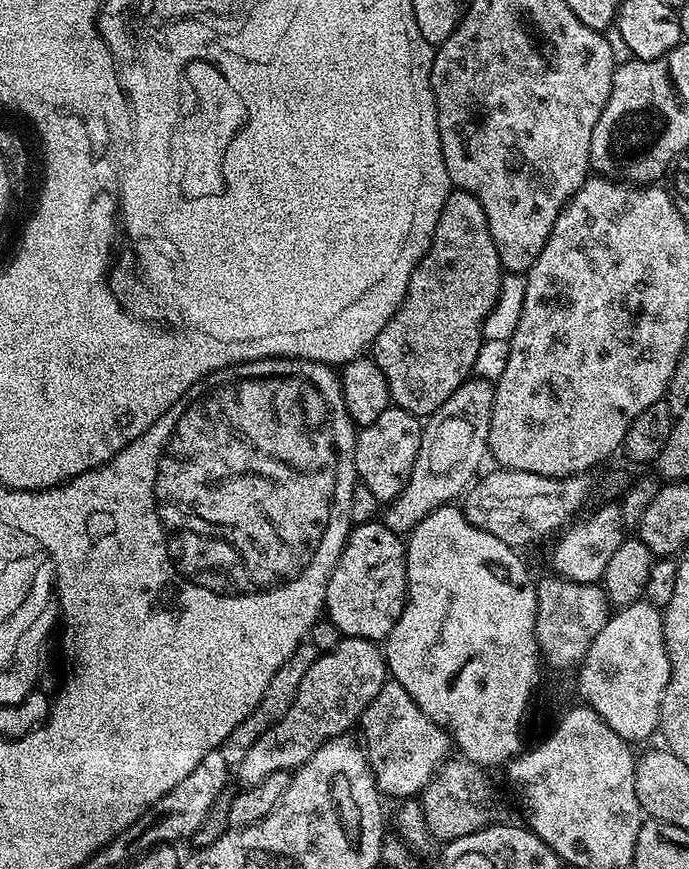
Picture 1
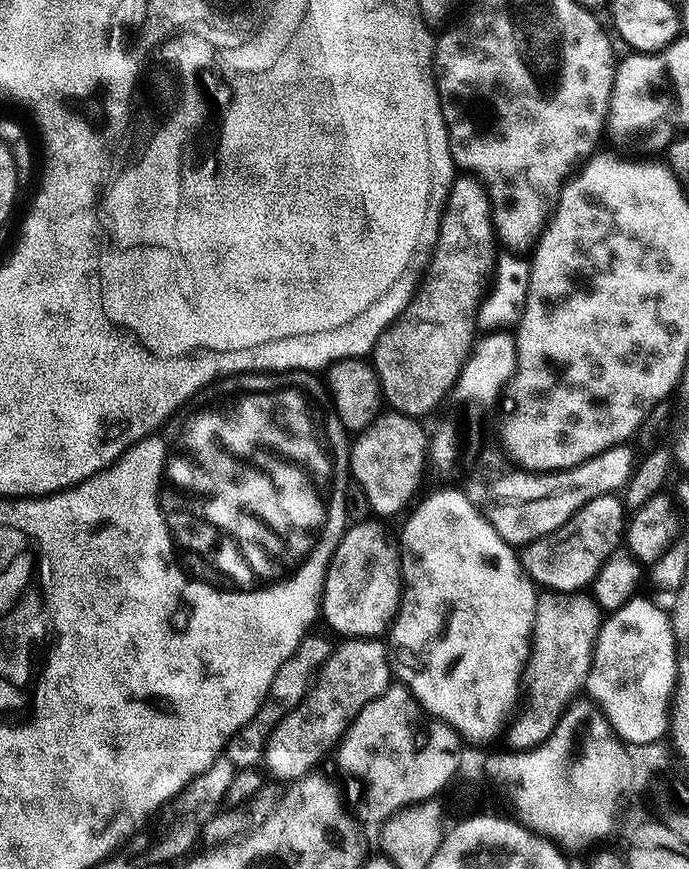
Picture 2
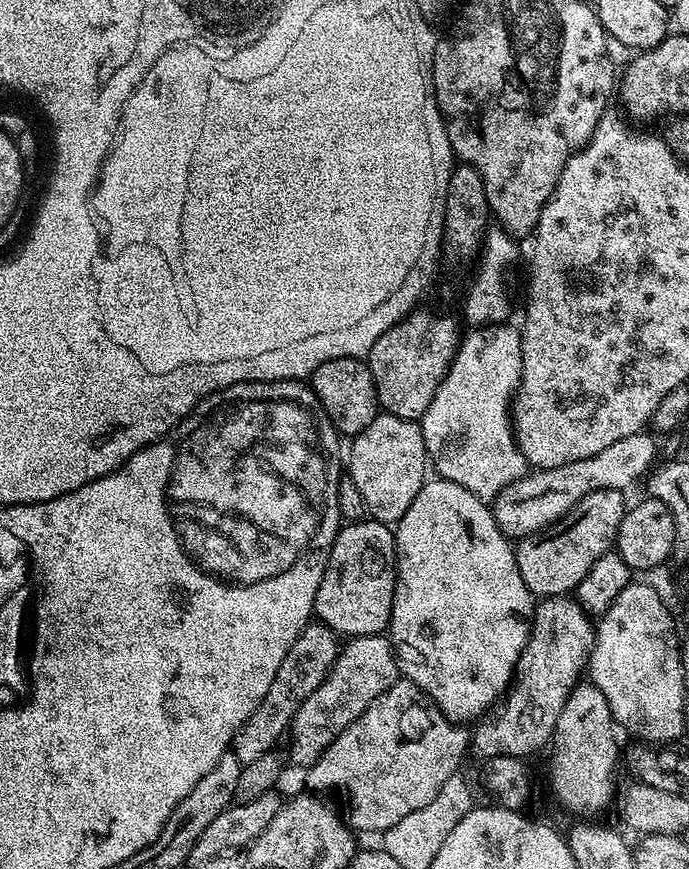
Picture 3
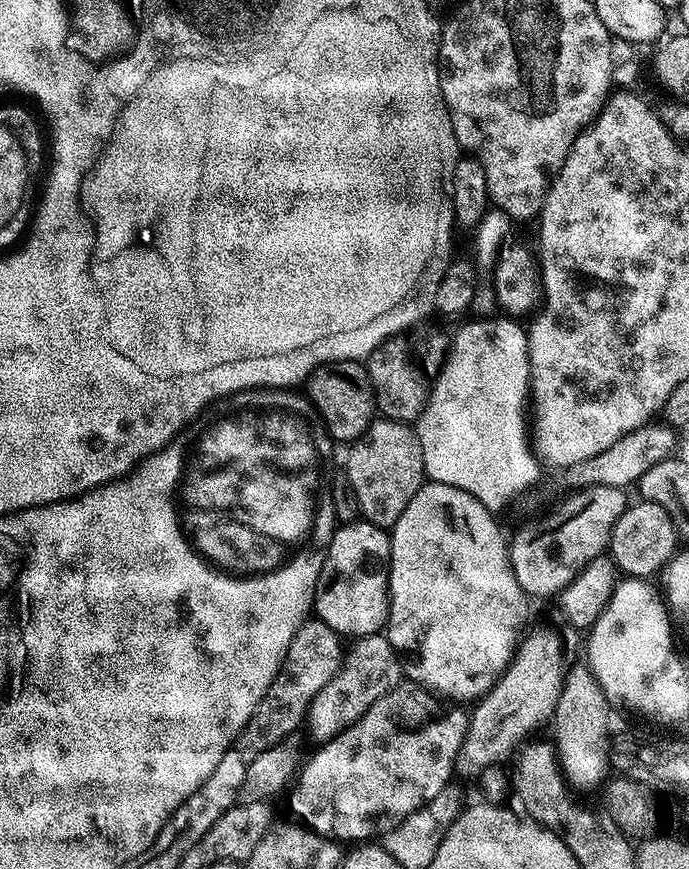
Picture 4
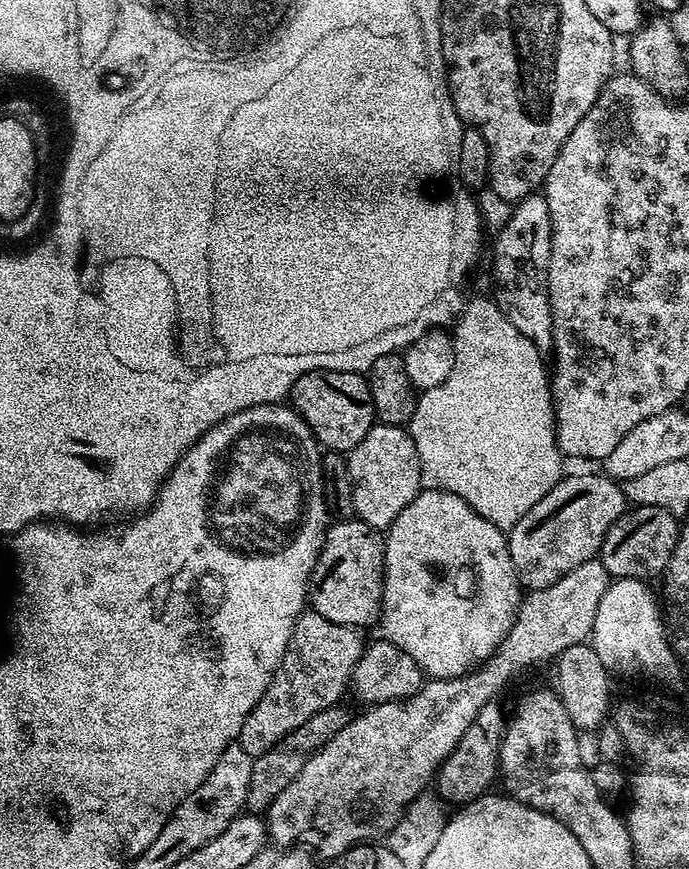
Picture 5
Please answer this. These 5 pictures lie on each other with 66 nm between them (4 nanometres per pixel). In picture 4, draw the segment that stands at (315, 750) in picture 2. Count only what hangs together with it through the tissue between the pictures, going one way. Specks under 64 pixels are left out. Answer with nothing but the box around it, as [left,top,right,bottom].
[306,635,401,741]

